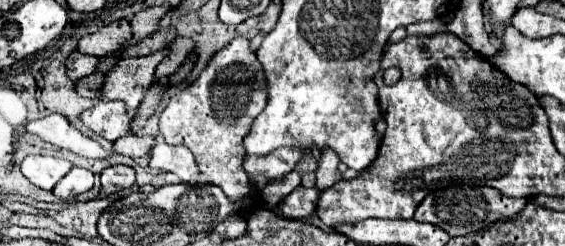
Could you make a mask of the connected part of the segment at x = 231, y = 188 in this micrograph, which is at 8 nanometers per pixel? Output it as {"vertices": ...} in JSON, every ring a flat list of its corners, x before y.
{"vertices":[[236,37,210,59,210,63,202,69,202,73,198,75,198,79,192,85,188,85,186,89,182,89,180,93,176,93,170,99,170,103,166,105,166,109,160,115,158,127,160,127,160,133,166,139,166,143,186,145,194,153,200,173,206,181,222,187,226,197,230,197,232,201,238,201,238,203,242,199,250,201,250,181,242,171,242,159,246,155,242,141,244,141,246,133,250,131,252,121,264,111,266,101,268,101,266,75,264,75,262,65,256,59,256,51,250,47,250,41,246,37]]}

